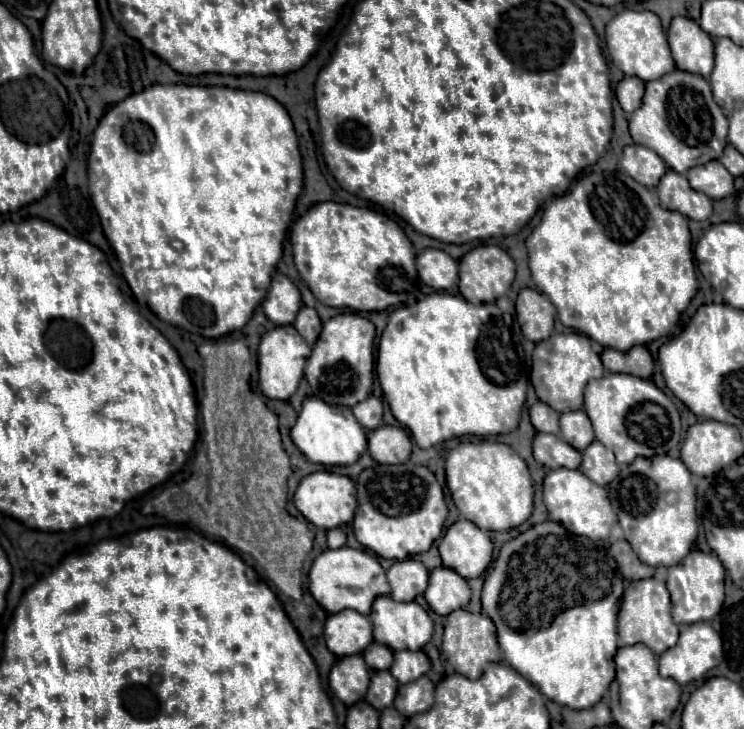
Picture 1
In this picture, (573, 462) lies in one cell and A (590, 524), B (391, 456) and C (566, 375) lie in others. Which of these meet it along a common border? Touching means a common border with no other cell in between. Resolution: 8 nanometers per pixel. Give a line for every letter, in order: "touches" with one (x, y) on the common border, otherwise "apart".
A: touches (563, 466)
B: apart
C: apart

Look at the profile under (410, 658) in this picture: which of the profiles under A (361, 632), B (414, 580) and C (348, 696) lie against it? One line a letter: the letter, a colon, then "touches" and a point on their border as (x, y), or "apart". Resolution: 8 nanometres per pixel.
A: apart
B: apart
C: apart

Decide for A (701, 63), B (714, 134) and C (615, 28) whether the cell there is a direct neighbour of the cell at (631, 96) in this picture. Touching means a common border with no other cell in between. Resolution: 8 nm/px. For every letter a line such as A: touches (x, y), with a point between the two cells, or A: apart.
A: apart
B: touches (642, 99)
C: touches (636, 76)

